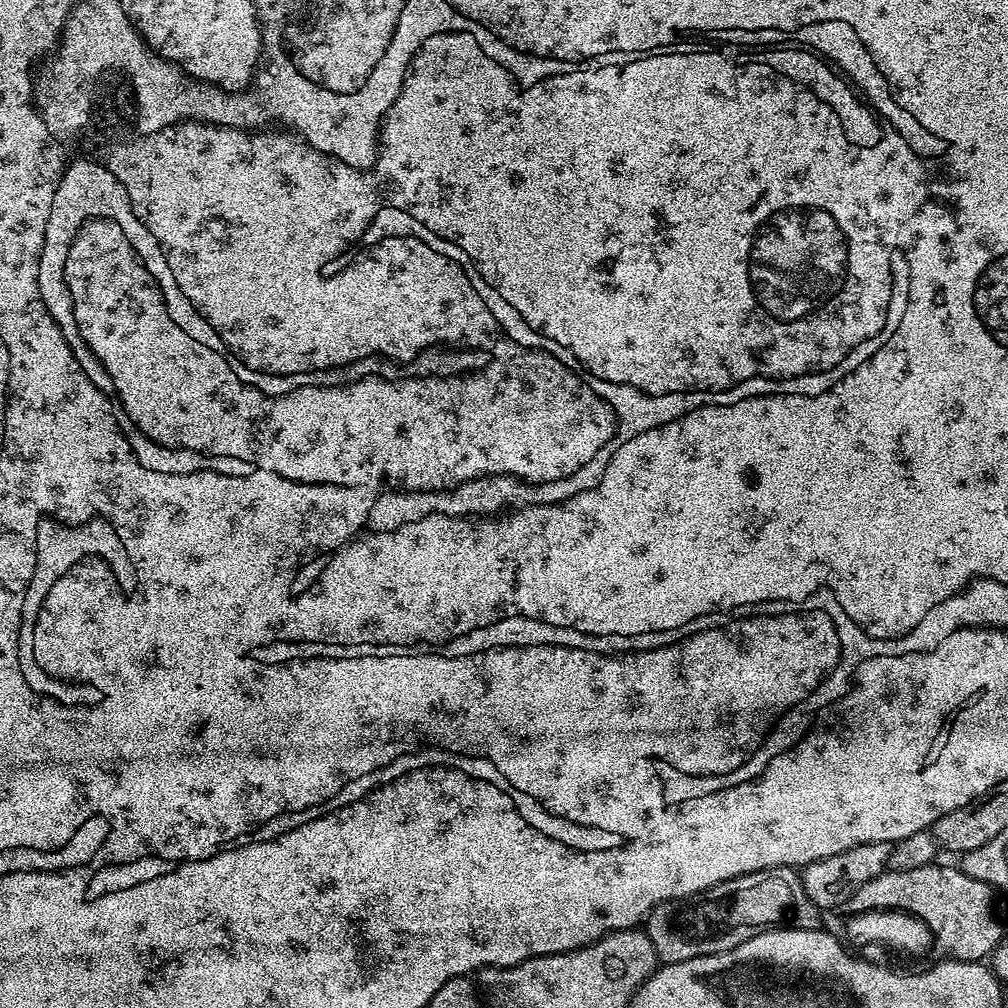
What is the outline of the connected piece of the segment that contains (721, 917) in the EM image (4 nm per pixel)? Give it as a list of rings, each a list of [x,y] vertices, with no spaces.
[[[785,866],[742,874],[738,878],[718,882],[718,886],[710,886],[705,892],[695,892],[692,896],[683,896],[680,900],[667,900],[664,904],[657,904],[646,917],[646,931],[650,942],[654,942],[657,961],[677,964],[690,958],[702,958],[734,950],[734,946],[742,946],[742,942],[758,934],[772,932],[775,928],[783,928],[787,924],[802,930],[817,930],[821,927],[820,916],[821,909],[817,908],[814,902],[810,902],[810,898],[806,898],[800,872],[795,867]]]

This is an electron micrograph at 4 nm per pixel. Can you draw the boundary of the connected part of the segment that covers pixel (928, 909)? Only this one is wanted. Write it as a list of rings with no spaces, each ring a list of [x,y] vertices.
[[[940,863],[918,866],[918,870],[885,870],[848,899],[847,911],[852,914],[873,909],[906,912],[926,924],[935,947],[940,947],[951,959],[987,961],[1006,934],[1006,928],[996,917],[997,893],[986,882],[967,876],[963,867],[947,868]]]

